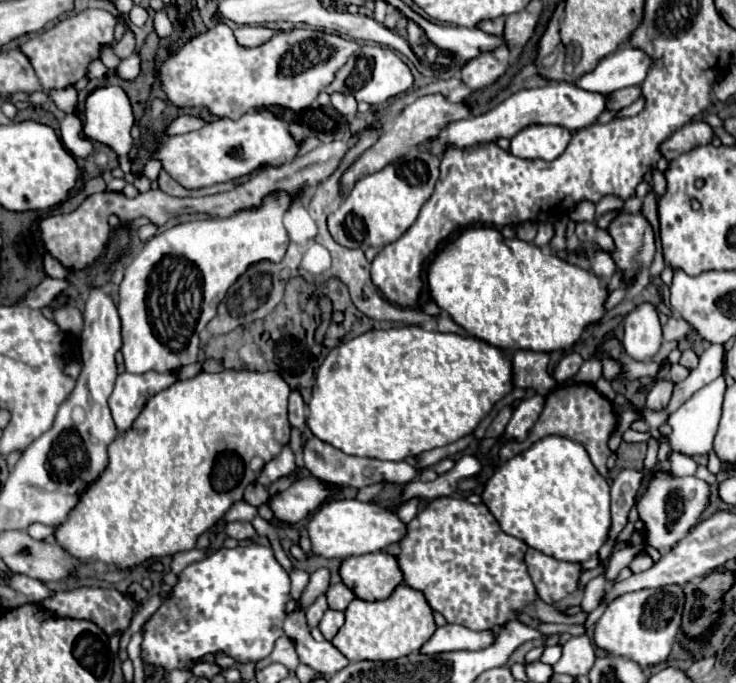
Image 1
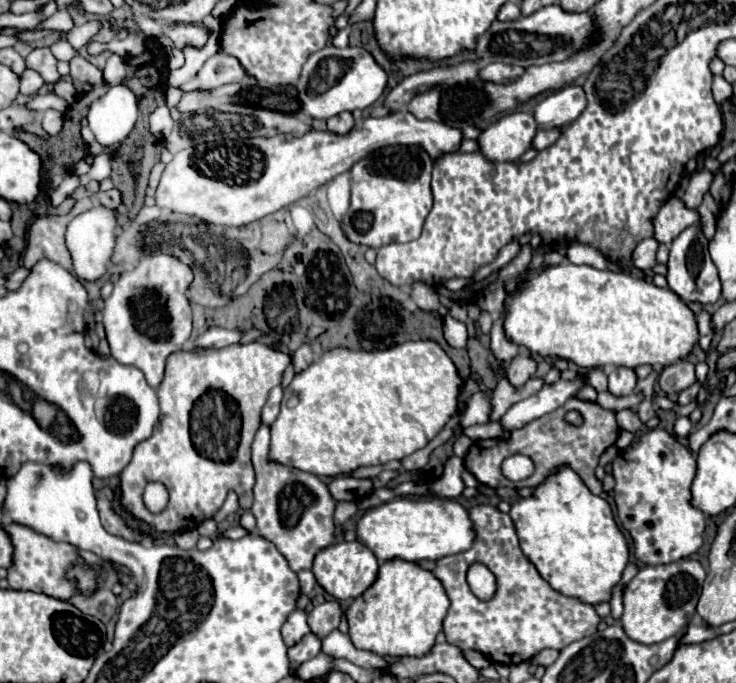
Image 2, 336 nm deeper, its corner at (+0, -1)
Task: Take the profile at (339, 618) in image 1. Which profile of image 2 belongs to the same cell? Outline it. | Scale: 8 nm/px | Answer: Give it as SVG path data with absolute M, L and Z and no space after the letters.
M307 634L295 646L291 646L287 650L287 656L289 656L291 662L301 664L301 662L305 662L309 658L315 658L319 652L321 652L321 640L315 634Z

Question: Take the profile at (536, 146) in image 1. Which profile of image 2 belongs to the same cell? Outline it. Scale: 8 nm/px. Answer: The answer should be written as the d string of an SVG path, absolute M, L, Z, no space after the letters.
M507 114L479 134L479 152L491 162L515 162L531 148L535 132L537 128L535 120L531 120L531 114Z

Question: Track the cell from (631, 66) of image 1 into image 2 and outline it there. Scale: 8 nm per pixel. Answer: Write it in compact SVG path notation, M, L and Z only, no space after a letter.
M565 86L553 94L549 94L543 102L533 108L533 120L537 128L561 128L571 124L579 112L587 106L587 98L583 96L581 86Z

